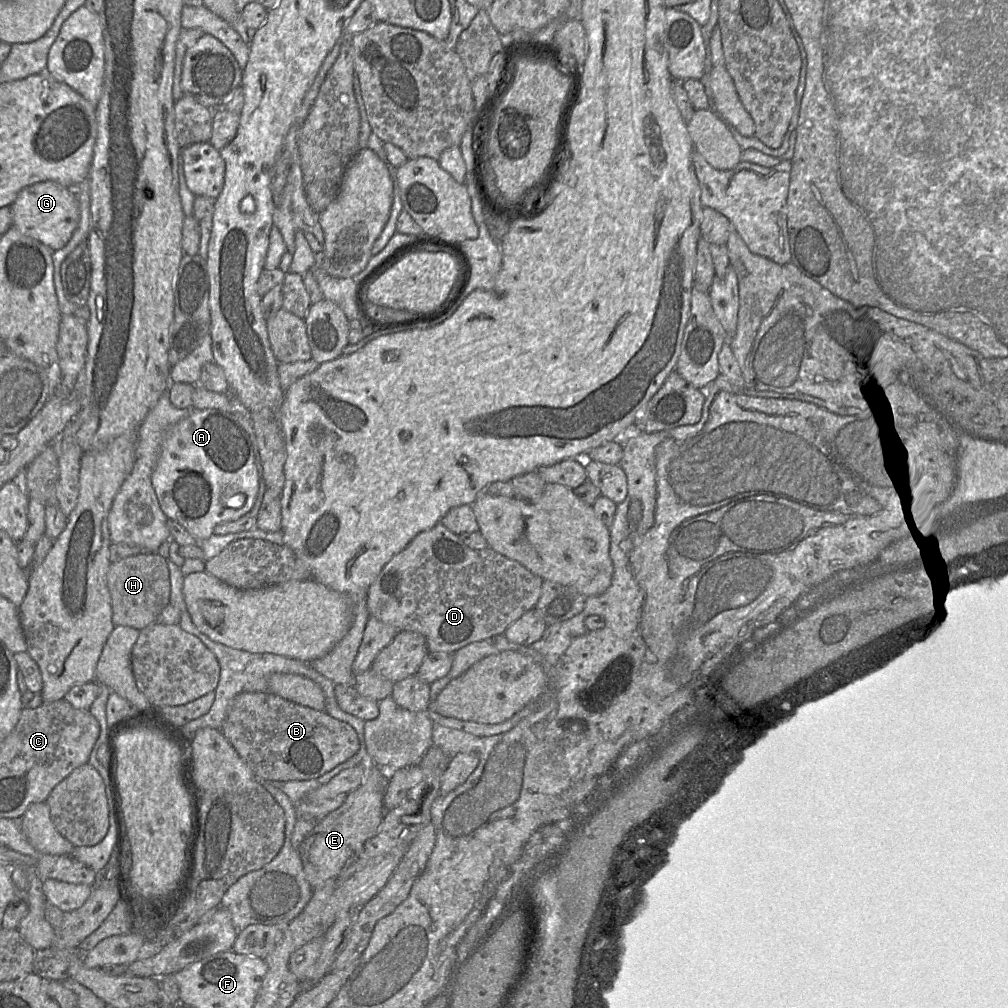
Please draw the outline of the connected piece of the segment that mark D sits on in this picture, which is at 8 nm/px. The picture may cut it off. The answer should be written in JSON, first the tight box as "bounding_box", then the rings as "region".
{"bounding_box":[366,522,543,654],"region":[[[439,522],[430,530],[419,533],[383,567],[369,588],[366,604],[369,616],[392,625],[399,631],[422,634],[429,652],[453,654],[470,643],[503,634],[525,612],[535,608],[542,584],[543,579],[521,563],[492,548],[470,548],[459,535]]]}

